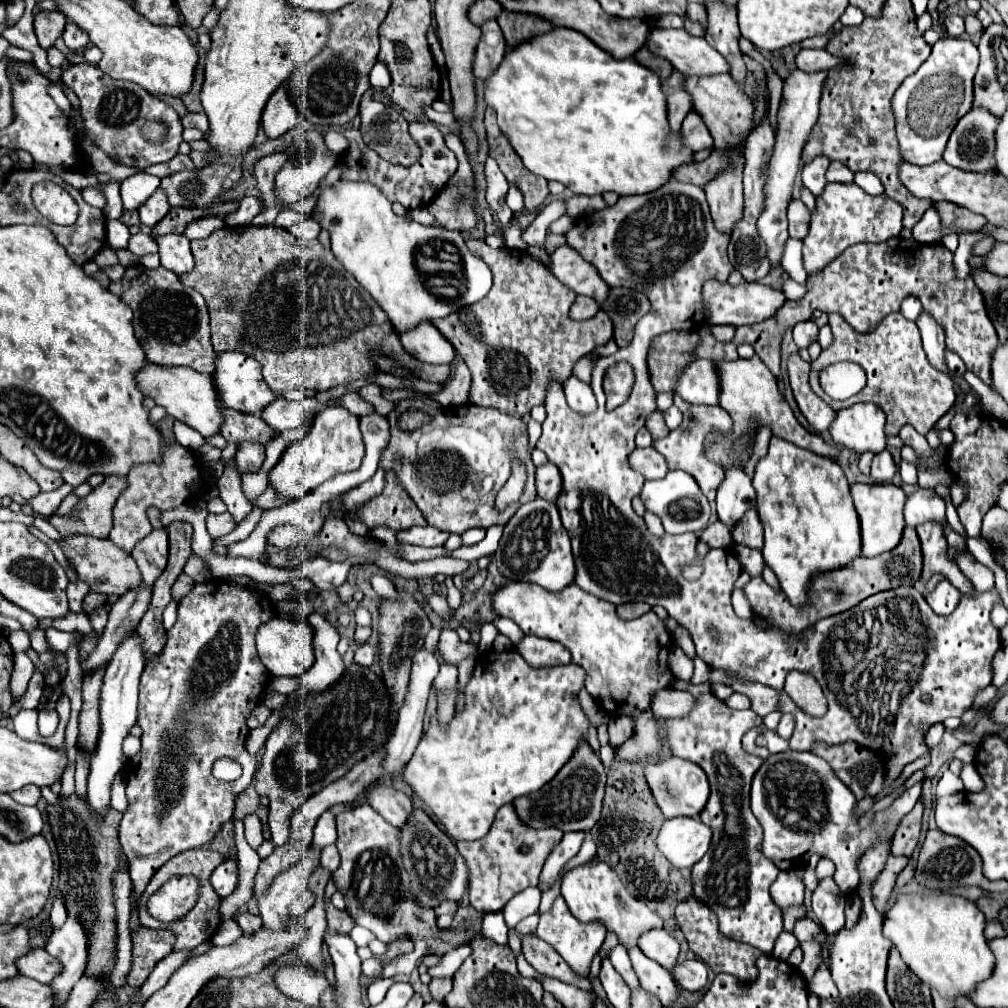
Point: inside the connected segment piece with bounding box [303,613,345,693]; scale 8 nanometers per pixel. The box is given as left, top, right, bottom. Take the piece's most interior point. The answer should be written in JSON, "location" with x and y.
{"location":[328,667]}

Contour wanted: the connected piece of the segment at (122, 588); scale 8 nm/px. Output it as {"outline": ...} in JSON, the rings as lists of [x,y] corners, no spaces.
{"outline":[[[67,535],[57,541],[63,549],[67,561],[77,571],[79,579],[83,579],[91,591],[105,593],[105,595],[123,595],[127,589],[137,587],[141,583],[139,569],[135,565],[135,559],[131,553],[123,553],[117,545],[111,545],[111,539],[97,539],[97,537],[85,537],[85,535]]]}

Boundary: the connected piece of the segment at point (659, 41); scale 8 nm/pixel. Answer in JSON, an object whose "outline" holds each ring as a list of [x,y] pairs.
{"outline":[[[651,29],[647,37],[651,53],[667,59],[683,75],[727,73],[729,65],[703,37],[691,37],[685,29]]]}

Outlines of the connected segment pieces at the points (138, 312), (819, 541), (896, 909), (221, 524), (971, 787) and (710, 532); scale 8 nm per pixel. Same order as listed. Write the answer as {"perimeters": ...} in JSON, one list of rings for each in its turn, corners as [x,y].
{"perimeters":[[[[127,267],[121,283],[111,283],[109,291],[133,309],[133,329],[147,361],[157,365],[187,365],[199,373],[213,373],[213,345],[209,333],[209,311],[201,293],[185,287],[179,275],[169,269]]],[[[771,437],[769,451],[753,475],[757,513],[765,527],[763,557],[775,571],[781,589],[793,605],[805,605],[807,585],[817,571],[831,571],[861,555],[859,519],[849,495],[849,483],[835,459]]],[[[949,893],[897,897],[893,907],[885,913],[883,923],[885,937],[893,941],[909,969],[943,997],[971,993],[979,981],[991,977],[995,957],[983,937],[983,929],[985,915],[979,907],[961,895]]],[[[225,511],[225,513],[219,513],[219,515],[215,515],[215,513],[207,515],[207,531],[213,539],[219,539],[219,537],[231,533],[233,529],[235,529],[235,523],[233,523],[231,513]]],[[[963,763],[961,781],[963,781],[967,791],[981,791],[983,789],[983,781],[981,781],[981,777],[979,777],[979,773],[977,773],[973,763]]],[[[715,521],[711,523],[703,533],[701,533],[701,539],[709,545],[709,547],[733,547],[733,539],[731,539],[731,533],[729,529],[721,523],[721,521]]]]}

